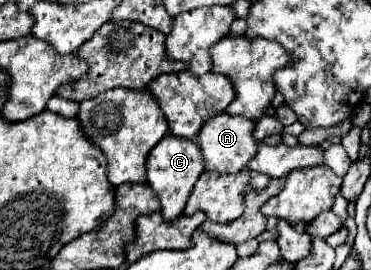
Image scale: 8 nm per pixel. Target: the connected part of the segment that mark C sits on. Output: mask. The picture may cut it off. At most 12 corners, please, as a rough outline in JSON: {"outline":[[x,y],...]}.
{"outline":[[168,134],[146,162],[166,222],[182,214],[202,172],[194,140]]}

